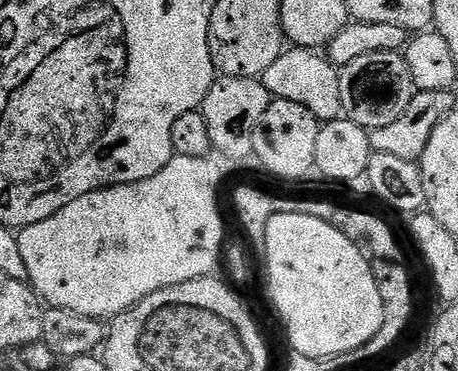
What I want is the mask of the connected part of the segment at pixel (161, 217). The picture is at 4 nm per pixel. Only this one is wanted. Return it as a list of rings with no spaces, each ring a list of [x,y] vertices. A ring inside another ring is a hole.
[[[178,154],[163,168],[163,172],[155,172],[147,180],[139,180],[122,186],[108,186],[105,190],[96,190],[87,196],[79,196],[67,208],[59,208],[55,216],[47,220],[39,220],[39,224],[24,227],[17,234],[19,240],[19,253],[23,255],[23,264],[27,264],[27,281],[37,291],[42,303],[49,306],[67,308],[71,312],[79,312],[83,316],[112,320],[118,314],[140,304],[144,298],[159,292],[163,288],[171,288],[175,284],[190,282],[196,278],[212,275],[221,258],[221,241],[225,238],[225,226],[221,223],[221,206],[217,203],[217,189],[221,186],[221,170],[212,162],[212,157],[196,158]]]

